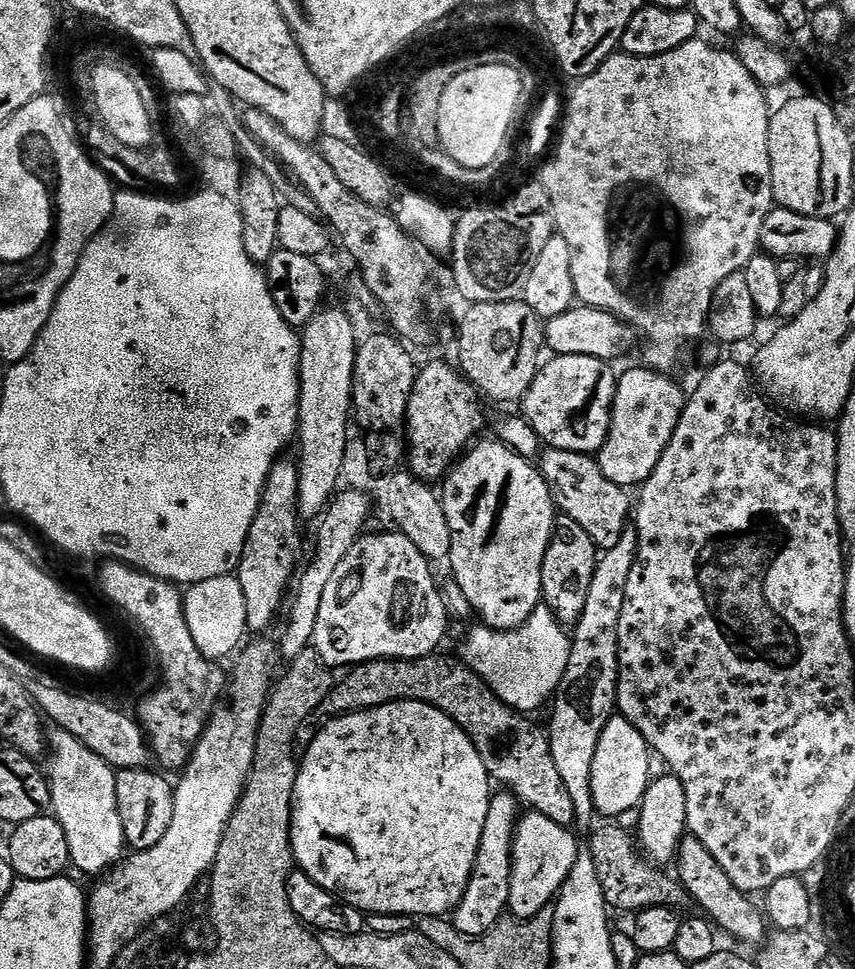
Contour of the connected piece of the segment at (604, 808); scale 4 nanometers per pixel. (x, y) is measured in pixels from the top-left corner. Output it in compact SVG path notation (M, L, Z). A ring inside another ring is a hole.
M616 714L606 722L605 729L602 730L601 738L598 740L597 750L594 753L593 766L590 771L590 790L593 794L593 806L595 811L604 816L624 816L628 811L639 809L650 781L653 779L652 760L650 749L644 735L636 729L622 715Z

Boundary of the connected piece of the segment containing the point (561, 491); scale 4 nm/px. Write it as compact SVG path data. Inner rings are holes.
M548 448L539 457L538 467L548 483L557 509L565 517L580 524L598 549L607 550L618 546L622 534L629 531L634 504L631 499L628 501L629 493L625 489L606 478L600 469L599 459L586 452Z

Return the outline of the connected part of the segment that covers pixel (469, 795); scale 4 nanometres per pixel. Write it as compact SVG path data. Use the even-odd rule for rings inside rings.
M393 700L386 702L377 708L365 708L362 712L349 712L347 716L337 716L327 721L325 728L321 727L317 731L316 737L312 744L307 745L305 754L298 764L296 774L296 796L292 799L292 854L295 863L298 865L299 871L305 872L310 878L314 878L314 882L318 882L318 886L322 886L327 892L339 894L343 899L347 900L356 908L365 914L376 913L378 915L406 915L419 918L422 916L442 916L447 917L460 904L464 892L468 889L468 883L472 877L472 873L476 871L476 855L480 849L482 842L482 830L486 830L486 814L490 810L490 802L494 795L494 781L488 775L486 766L482 762L482 754L480 749L472 741L471 736L460 727L456 721L452 720L442 710L438 710L433 704L423 704L421 700Z

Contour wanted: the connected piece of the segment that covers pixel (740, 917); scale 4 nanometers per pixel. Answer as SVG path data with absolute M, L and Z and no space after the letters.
M688 834L681 840L678 853L679 864L678 879L684 885L684 891L693 901L697 900L704 907L702 912L707 919L713 920L719 928L724 929L731 939L733 936L736 940L745 940L748 944L757 943L756 945L759 945L765 939L765 913L757 905L756 909L748 901L751 899L745 893L736 889L734 882L730 882L730 878L722 870L722 866L718 866L718 862L710 854L710 850L706 850L706 846L697 836Z

